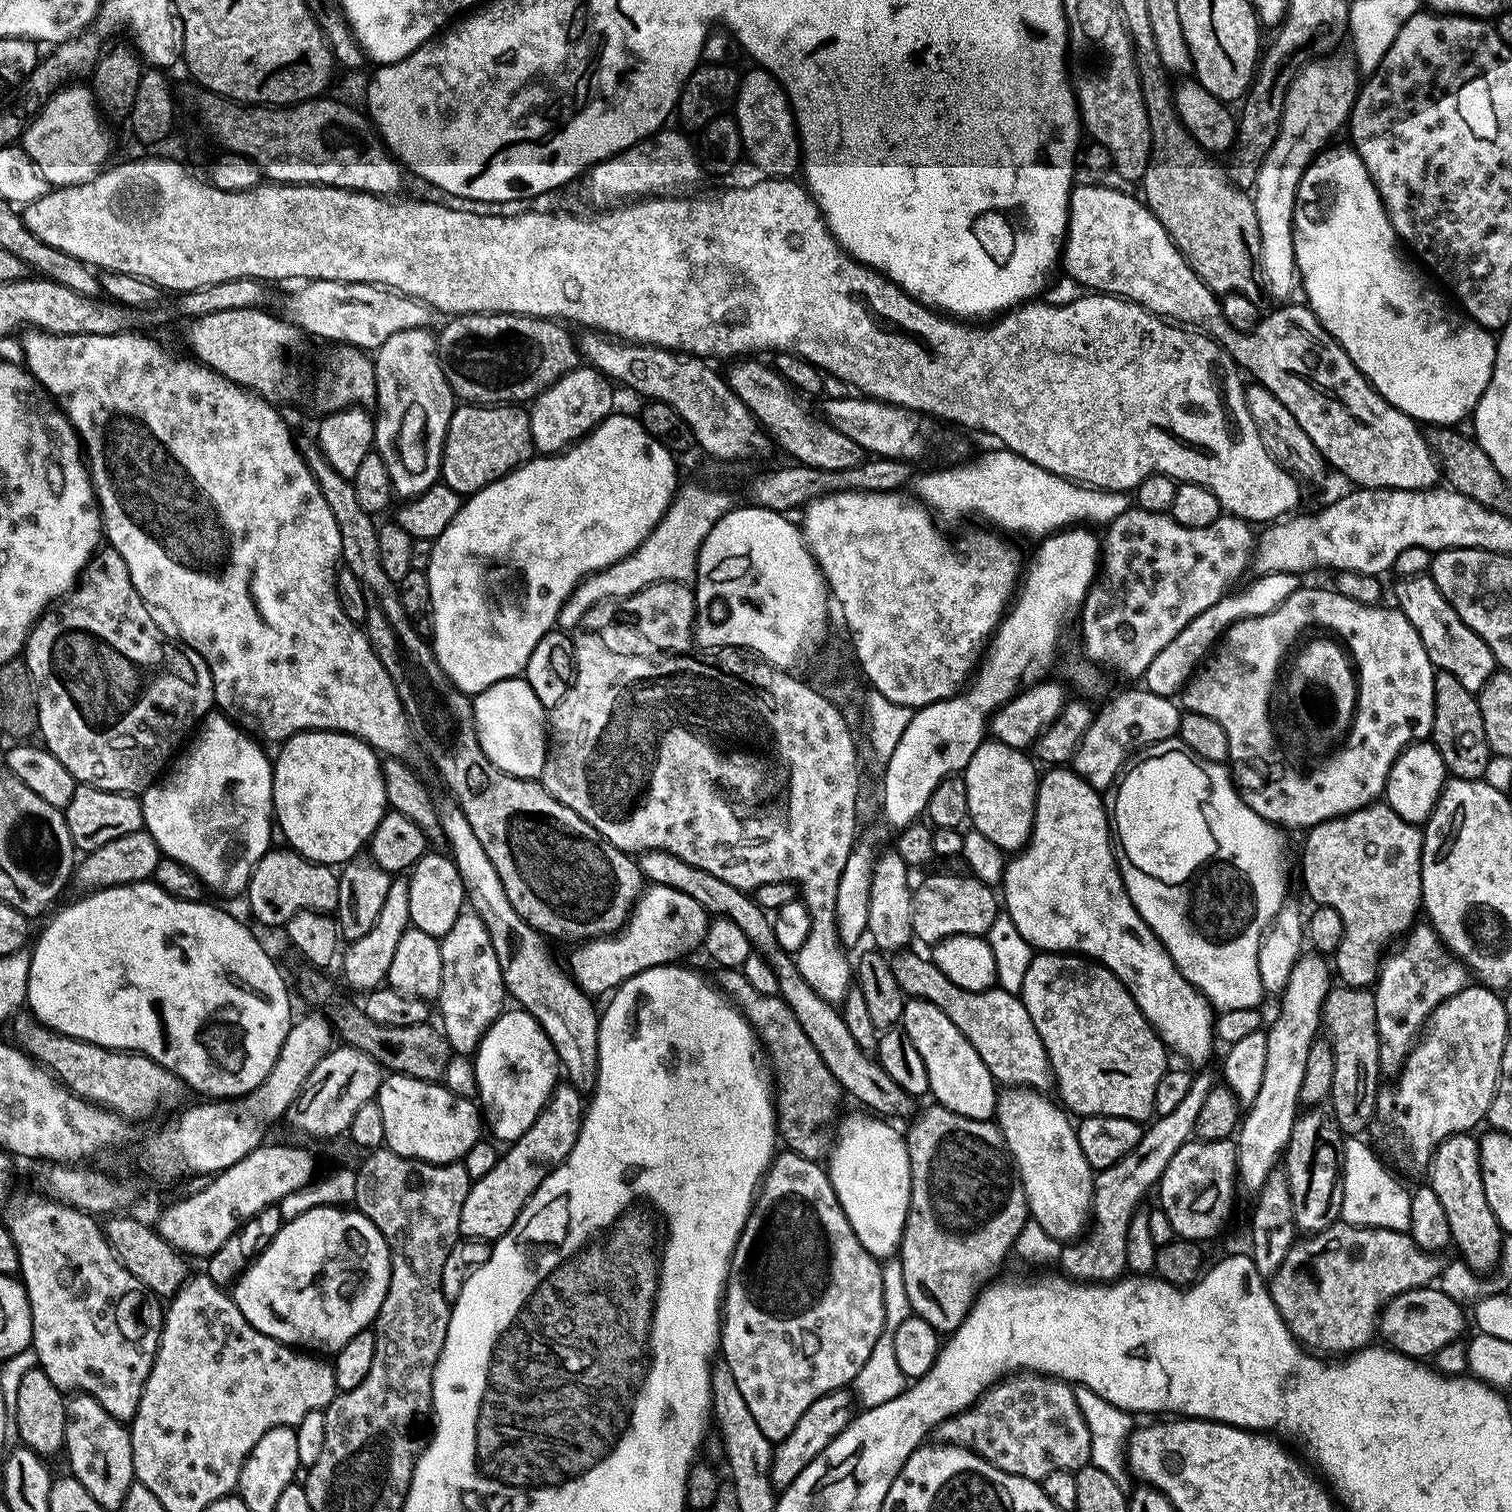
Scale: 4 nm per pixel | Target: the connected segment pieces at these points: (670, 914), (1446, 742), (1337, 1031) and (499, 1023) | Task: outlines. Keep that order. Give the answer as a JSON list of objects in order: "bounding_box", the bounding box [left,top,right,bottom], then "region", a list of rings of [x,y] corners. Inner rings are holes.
[{"bounding_box":[567,884,710,998],"region":[[[653,884],[640,893],[619,932],[577,943],[573,947],[576,949],[568,956],[567,967],[572,979],[583,992],[599,998],[603,992],[611,993],[639,972],[657,968],[659,964],[679,961],[679,956],[688,956],[695,948],[699,949],[706,938],[709,919],[710,913],[698,902],[694,902],[690,894]]]},{"bounding_box":[1430,671,1488,780],"region":[[[1437,671],[1434,678],[1434,722],[1430,743],[1442,754],[1449,777],[1458,780],[1483,780],[1488,765],[1488,743],[1482,730],[1482,712],[1478,710],[1476,693],[1466,690],[1449,672]]]},{"bounding_box":[1322,988,1382,1138],"region":[[[1329,988],[1328,996],[1324,999],[1322,1024],[1334,1050],[1334,1086],[1330,1097],[1332,1114],[1341,1133],[1356,1138],[1367,1133],[1372,1115],[1376,1113],[1376,1098],[1382,1088],[1375,995],[1367,988]]]},{"bounding_box":[474,1011,562,1142],"region":[[[515,1011],[501,1012],[474,1053],[476,1090],[483,1119],[487,1127],[492,1127],[491,1135],[497,1141],[507,1142],[520,1140],[530,1130],[562,1076],[560,1059],[542,1026],[529,1012]]]}]

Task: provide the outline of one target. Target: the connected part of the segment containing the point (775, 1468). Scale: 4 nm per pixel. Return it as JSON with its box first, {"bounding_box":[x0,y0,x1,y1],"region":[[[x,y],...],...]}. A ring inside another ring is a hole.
{"bounding_box":[770,1391,854,1490],"region":[[[851,1391],[831,1392],[818,1398],[818,1402],[814,1402],[810,1410],[806,1410],[806,1414],[798,1418],[794,1430],[790,1430],[790,1434],[786,1434],[786,1438],[773,1447],[770,1466],[773,1488],[777,1490],[788,1488],[790,1482],[794,1482],[794,1478],[798,1478],[798,1474],[802,1474],[802,1470],[806,1470],[806,1466],[814,1462],[814,1458],[818,1458],[818,1454],[822,1454],[822,1450],[826,1450],[826,1446],[830,1446],[830,1442],[834,1442],[834,1438],[842,1434],[842,1430],[846,1430],[854,1415],[852,1404],[854,1405],[854,1396]]]}

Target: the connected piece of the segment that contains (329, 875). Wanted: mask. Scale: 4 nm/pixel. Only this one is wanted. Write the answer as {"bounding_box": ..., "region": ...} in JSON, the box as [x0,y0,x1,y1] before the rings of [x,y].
{"bounding_box":[246,846,339,926],"region":[[[287,846],[273,847],[252,868],[252,876],[248,879],[246,889],[248,908],[252,911],[252,916],[258,923],[280,924],[280,926],[287,925],[288,920],[294,918],[294,914],[298,914],[302,910],[332,914],[335,913],[338,906],[339,881],[339,875],[329,865],[315,864],[313,860],[307,860],[305,856],[300,856]]]}

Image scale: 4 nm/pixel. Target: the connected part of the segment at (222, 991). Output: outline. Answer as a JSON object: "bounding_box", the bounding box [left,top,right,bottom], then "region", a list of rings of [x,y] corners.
{"bounding_box":[26,882,294,1098],"region":[[[151,882],[98,888],[81,897],[81,900],[76,900],[65,908],[57,907],[51,913],[52,921],[41,930],[40,937],[36,940],[36,949],[31,949],[26,1004],[38,1023],[45,1024],[58,1034],[66,1034],[70,1038],[85,1040],[103,1048],[141,1052],[143,1056],[149,1056],[154,1062],[173,1072],[191,1091],[193,1088],[194,1091],[201,1092],[204,1095],[201,1097],[204,1098],[239,1098],[253,1092],[264,1081],[266,1074],[270,1074],[282,1050],[282,1042],[286,1042],[286,1034],[294,1023],[293,997],[290,995],[289,985],[288,988],[284,985],[284,976],[280,973],[279,966],[272,961],[271,954],[256,941],[255,934],[242,921],[235,920],[230,913],[215,908],[209,902],[176,900],[166,894],[166,890]]]}

